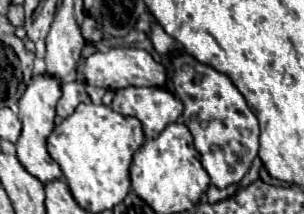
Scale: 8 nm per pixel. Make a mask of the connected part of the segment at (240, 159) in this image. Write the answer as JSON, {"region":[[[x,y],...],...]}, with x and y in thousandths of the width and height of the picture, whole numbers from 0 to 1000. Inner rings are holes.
{"region":[[[612,243],[559,290],[559,336],[579,449],[605,486],[605,579],[638,636],[645,701],[664,729],[664,776],[678,785],[697,860],[743,879],[750,860],[789,850],[855,692],[849,551],[809,486],[803,449],[776,421],[750,355],[645,290],[632,262],[612,262]]]}

